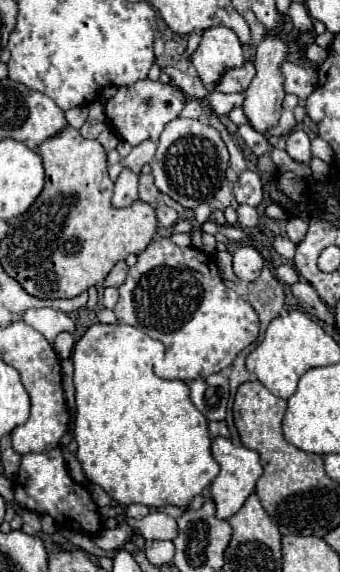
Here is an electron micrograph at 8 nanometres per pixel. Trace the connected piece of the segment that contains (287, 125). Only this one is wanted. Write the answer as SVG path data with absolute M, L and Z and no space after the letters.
M284 109L284 111L282 111L282 117L280 117L280 121L278 121L278 125L272 127L272 129L268 129L268 133L262 133L262 135L264 135L266 139L272 137L272 135L280 137L280 135L284 135L284 133L290 133L294 127L296 127L296 119L294 119L292 111Z

